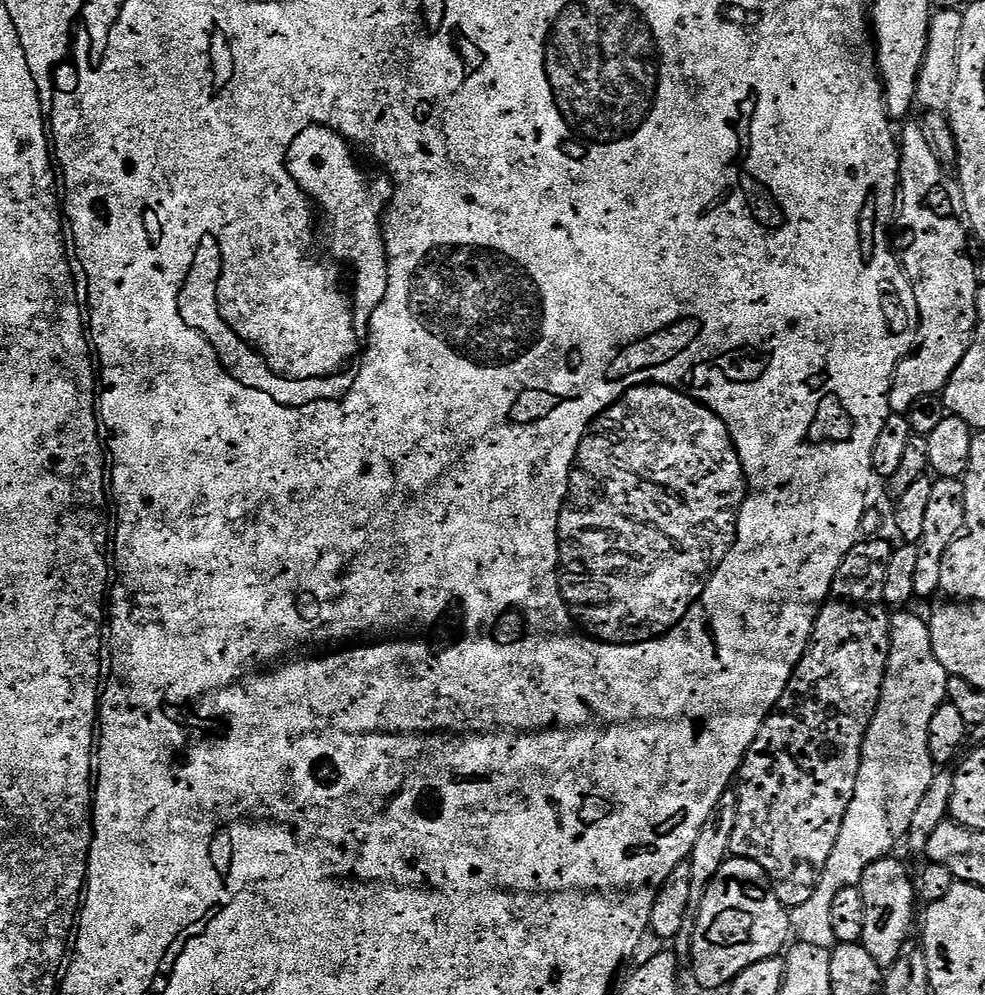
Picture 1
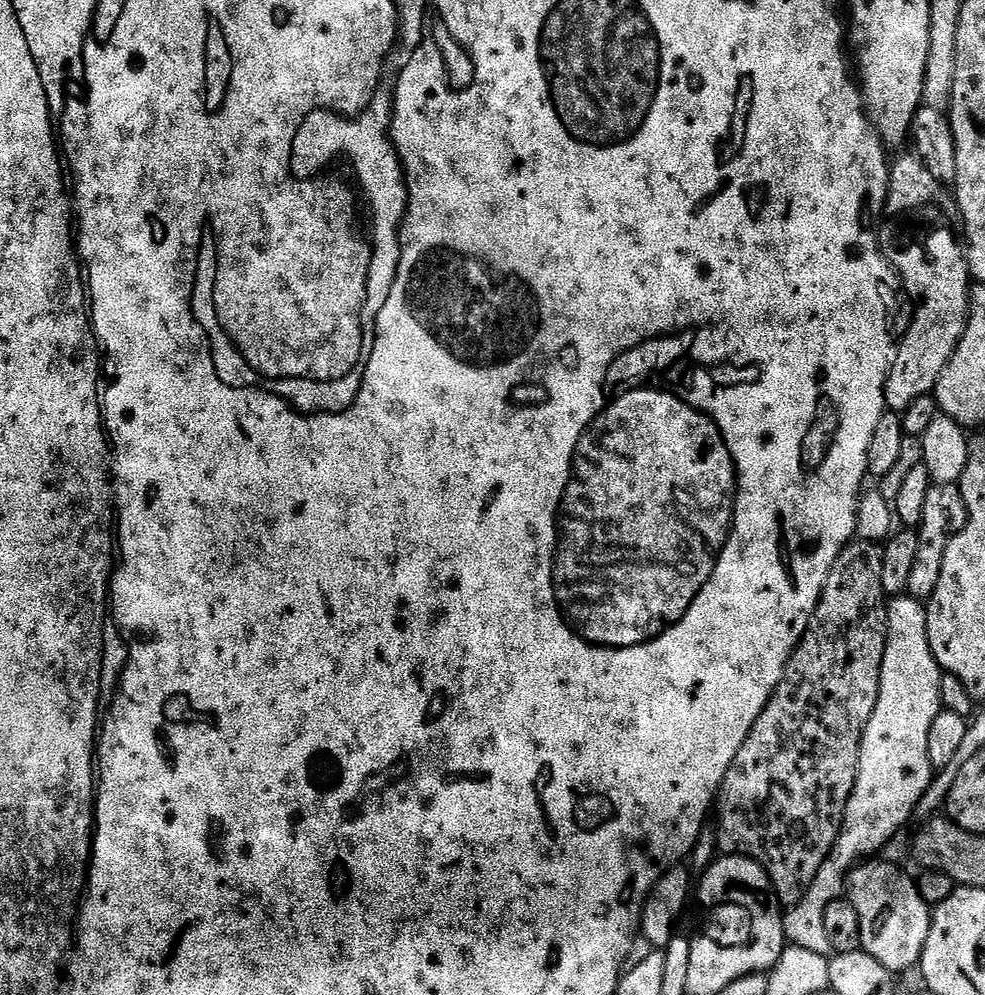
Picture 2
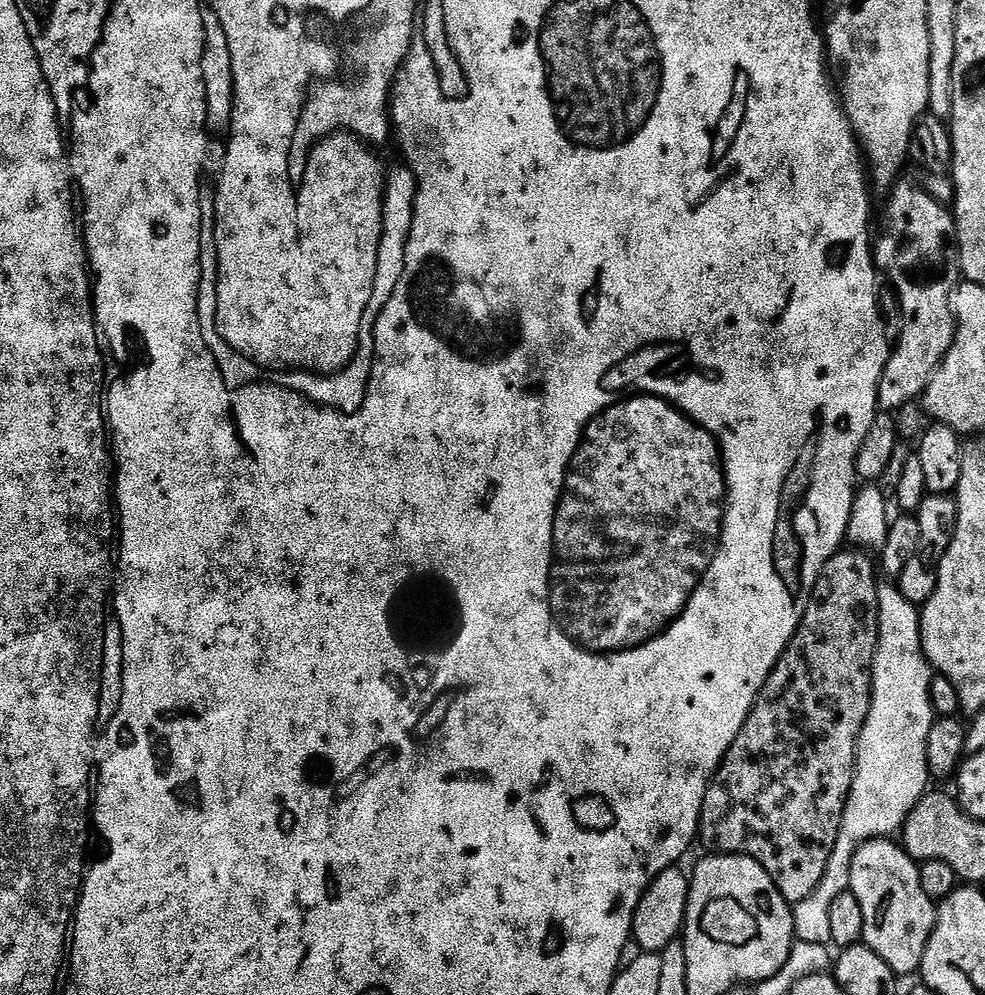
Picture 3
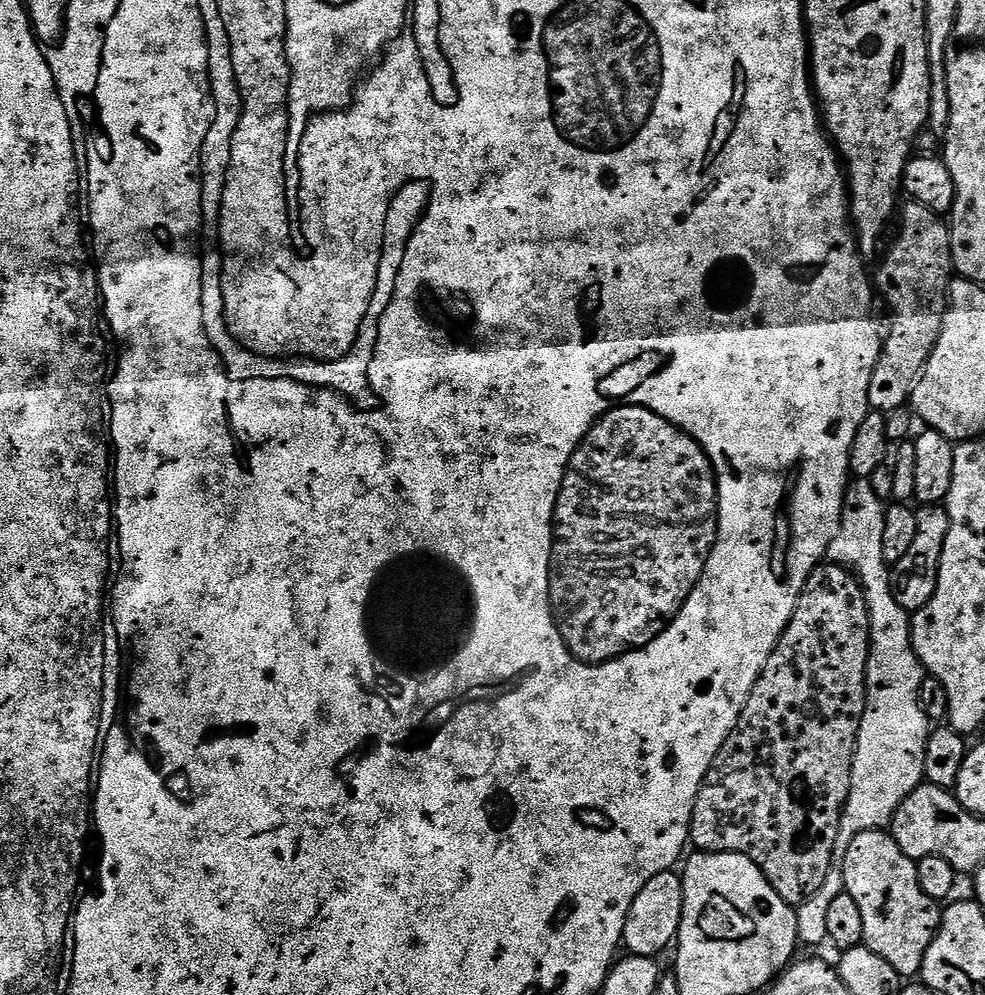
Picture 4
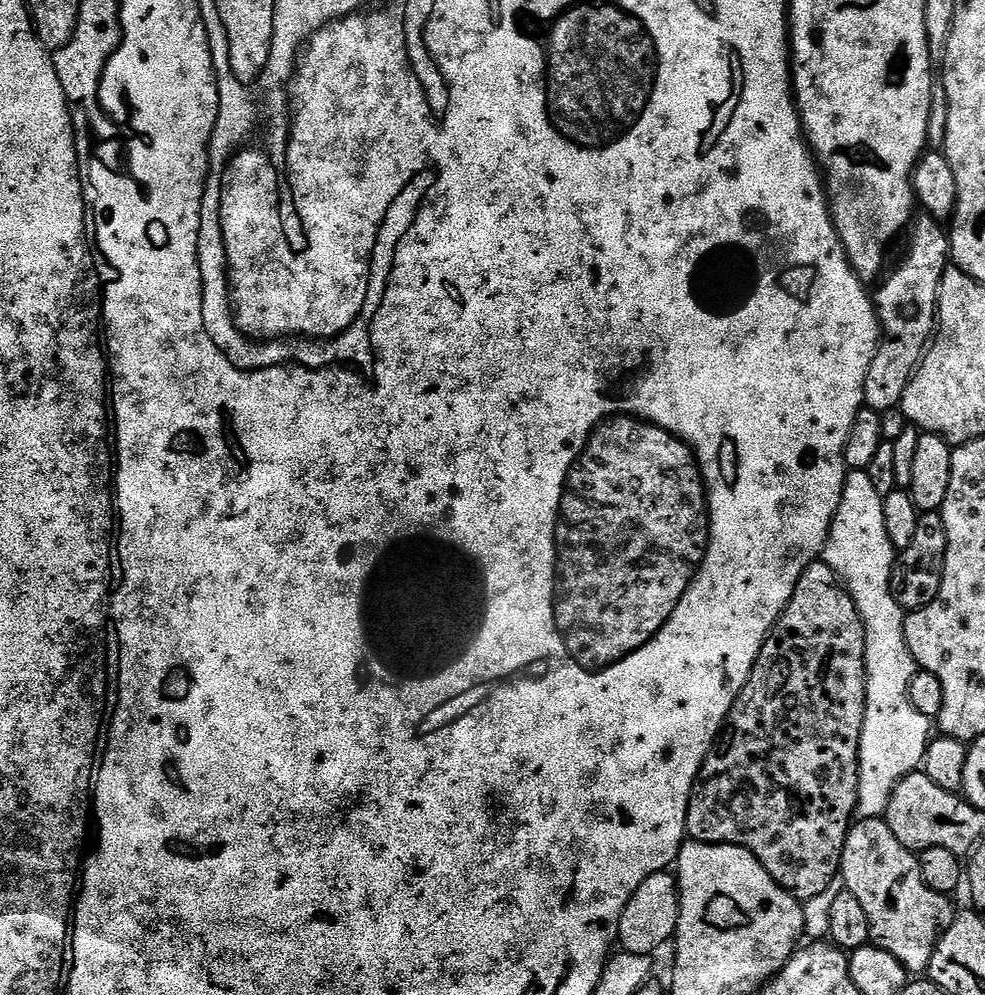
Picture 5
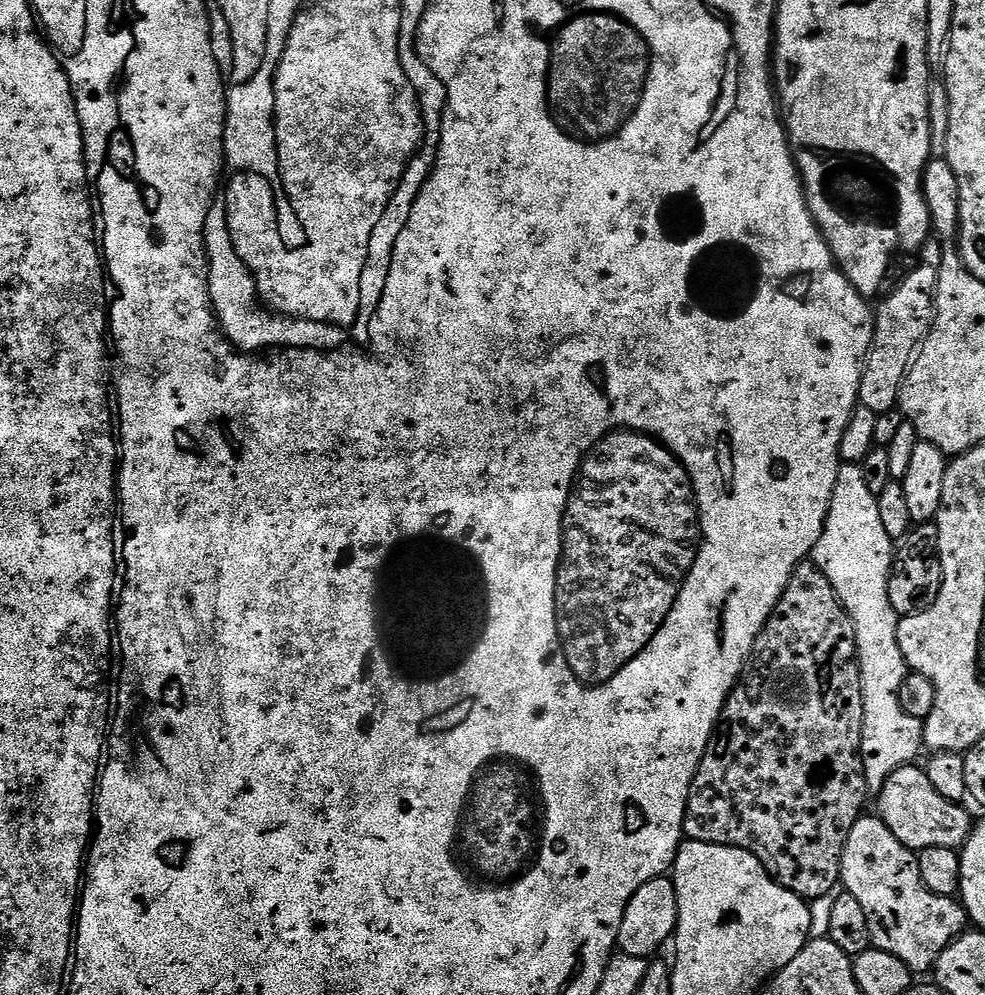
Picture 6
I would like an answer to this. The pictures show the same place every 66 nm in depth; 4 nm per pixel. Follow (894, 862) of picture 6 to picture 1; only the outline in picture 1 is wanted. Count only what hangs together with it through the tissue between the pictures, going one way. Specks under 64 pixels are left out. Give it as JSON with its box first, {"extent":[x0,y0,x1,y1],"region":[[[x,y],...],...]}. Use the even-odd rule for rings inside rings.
{"extent":[858,858,918,970],"region":[[[885,858],[866,866],[858,885],[862,894],[862,906],[866,910],[864,927],[864,949],[887,970],[905,951],[908,935],[912,932],[912,923],[918,920],[918,901],[913,877],[908,876],[908,868],[897,858]]]}

